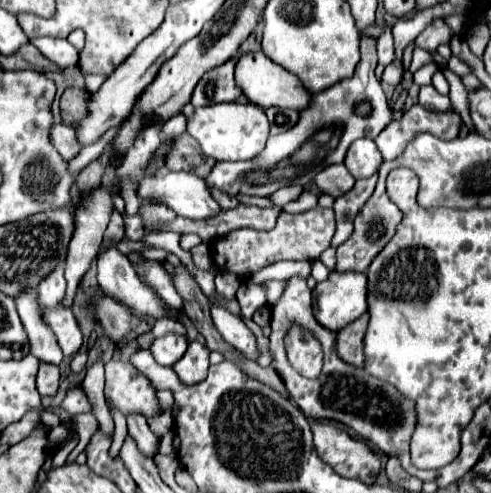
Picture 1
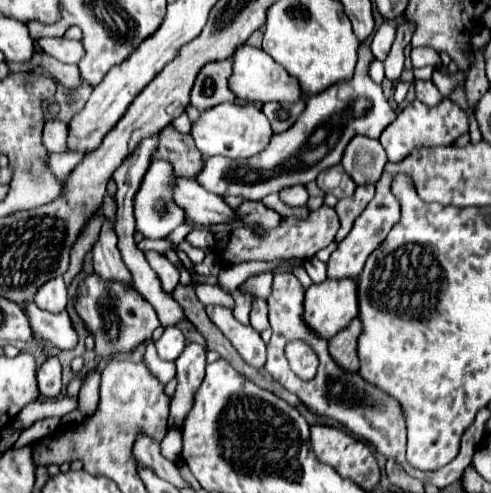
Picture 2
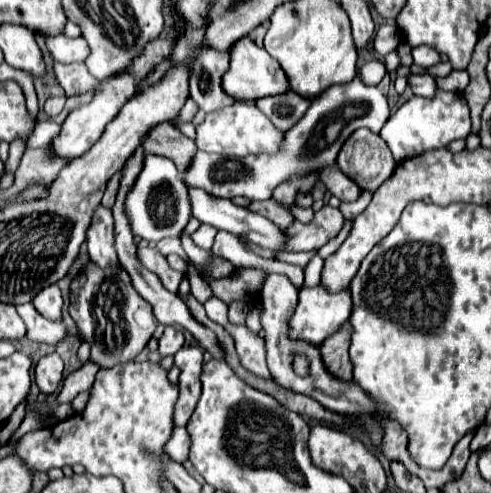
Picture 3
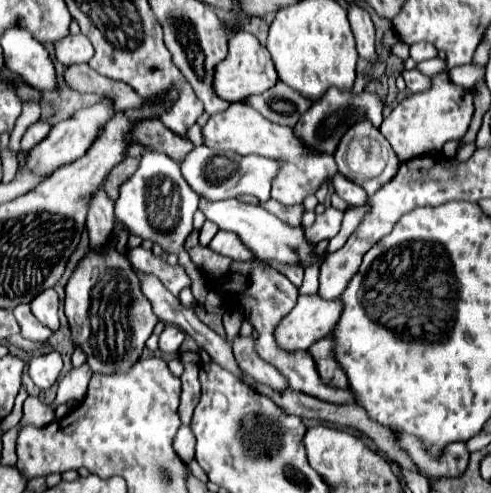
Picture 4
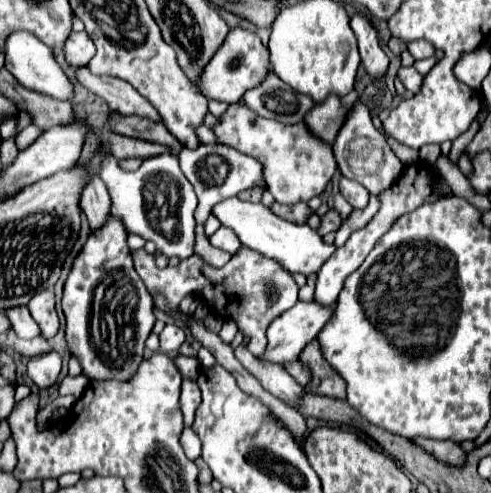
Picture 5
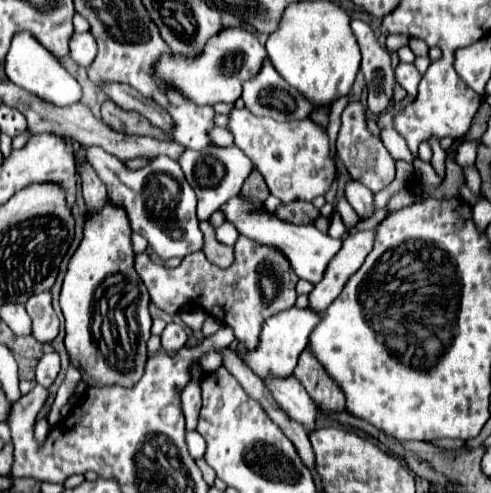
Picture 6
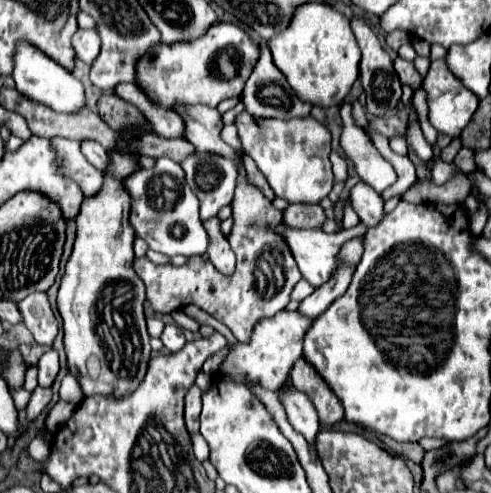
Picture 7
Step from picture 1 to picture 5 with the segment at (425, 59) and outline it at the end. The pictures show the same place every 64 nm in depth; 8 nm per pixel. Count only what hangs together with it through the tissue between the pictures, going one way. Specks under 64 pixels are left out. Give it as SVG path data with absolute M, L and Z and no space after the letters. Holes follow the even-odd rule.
M416 40L416 42L408 44L408 52L414 56L414 60L422 60L422 58L434 56L436 48L432 44L428 44L426 40Z

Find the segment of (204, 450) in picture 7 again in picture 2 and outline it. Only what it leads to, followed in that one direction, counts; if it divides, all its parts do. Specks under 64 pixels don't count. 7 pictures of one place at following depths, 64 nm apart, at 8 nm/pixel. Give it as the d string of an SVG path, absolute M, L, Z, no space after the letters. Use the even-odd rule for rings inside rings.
M170 428L160 444L160 450L162 450L162 456L172 460L172 462L178 462L180 460L180 452L182 452L182 434L178 428Z

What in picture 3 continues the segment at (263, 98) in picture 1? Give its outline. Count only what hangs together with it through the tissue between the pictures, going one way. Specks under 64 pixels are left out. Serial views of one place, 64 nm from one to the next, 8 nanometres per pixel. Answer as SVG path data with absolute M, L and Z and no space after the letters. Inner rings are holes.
M248 36L244 40L238 40L232 50L230 50L230 68L222 78L222 88L234 96L236 100L244 100L244 102L254 102L260 100L264 96L274 96L280 92L290 92L290 84L288 78L284 76L284 70L280 68L280 64L276 64L276 60L272 60L272 56L256 46Z

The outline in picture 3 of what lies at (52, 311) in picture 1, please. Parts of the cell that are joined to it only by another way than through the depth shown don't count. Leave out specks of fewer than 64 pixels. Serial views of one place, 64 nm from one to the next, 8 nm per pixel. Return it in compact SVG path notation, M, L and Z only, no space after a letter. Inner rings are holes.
M20 304L18 312L22 316L22 320L28 326L28 338L36 340L36 342L46 342L46 344L60 344L66 340L68 332L66 326L60 320L48 320L44 316L40 316L40 312L36 312L34 304Z

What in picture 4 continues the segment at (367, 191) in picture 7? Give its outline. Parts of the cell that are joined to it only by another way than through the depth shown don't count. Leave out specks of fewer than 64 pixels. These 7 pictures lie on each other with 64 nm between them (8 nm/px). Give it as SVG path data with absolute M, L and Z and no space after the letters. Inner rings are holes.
M336 172L336 176L332 176L330 184L334 186L336 194L338 194L344 202L348 202L348 204L352 204L352 206L364 206L364 204L368 202L366 192L364 192L358 184L354 184L352 180L348 180L346 176L340 176L340 172Z

